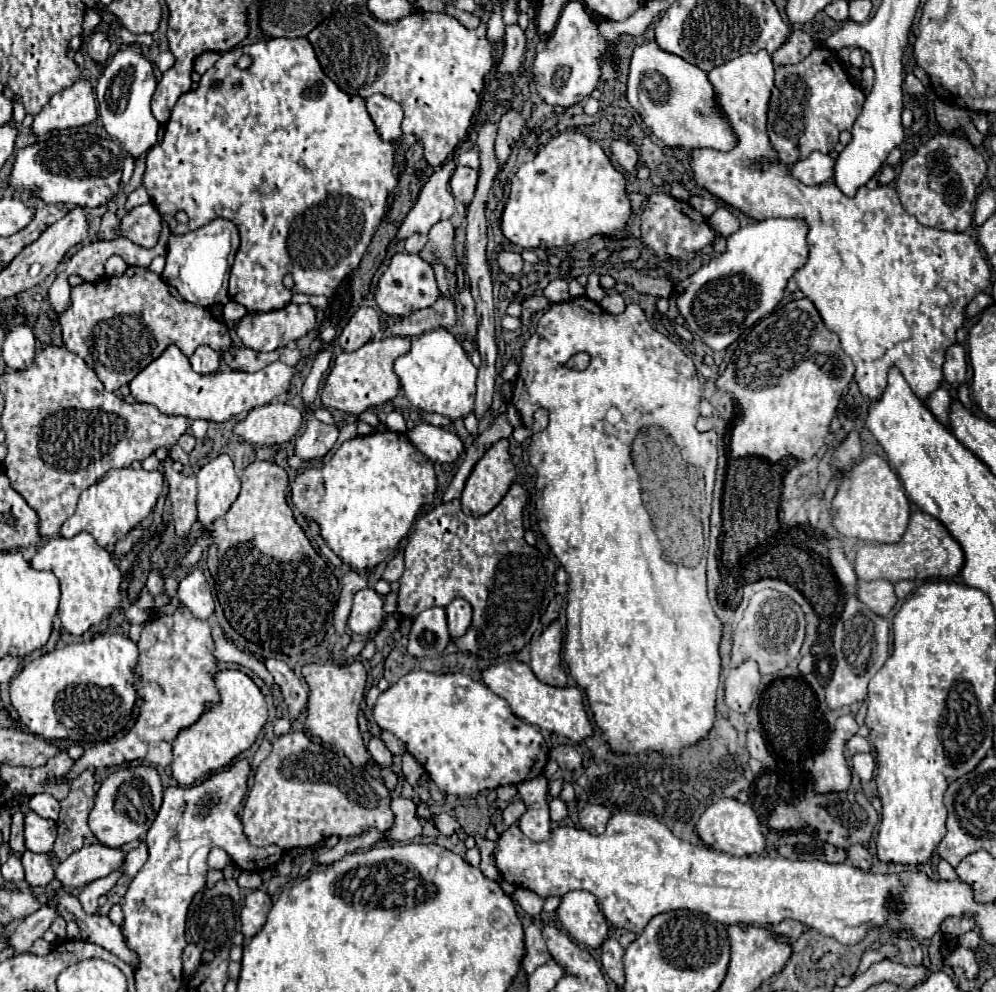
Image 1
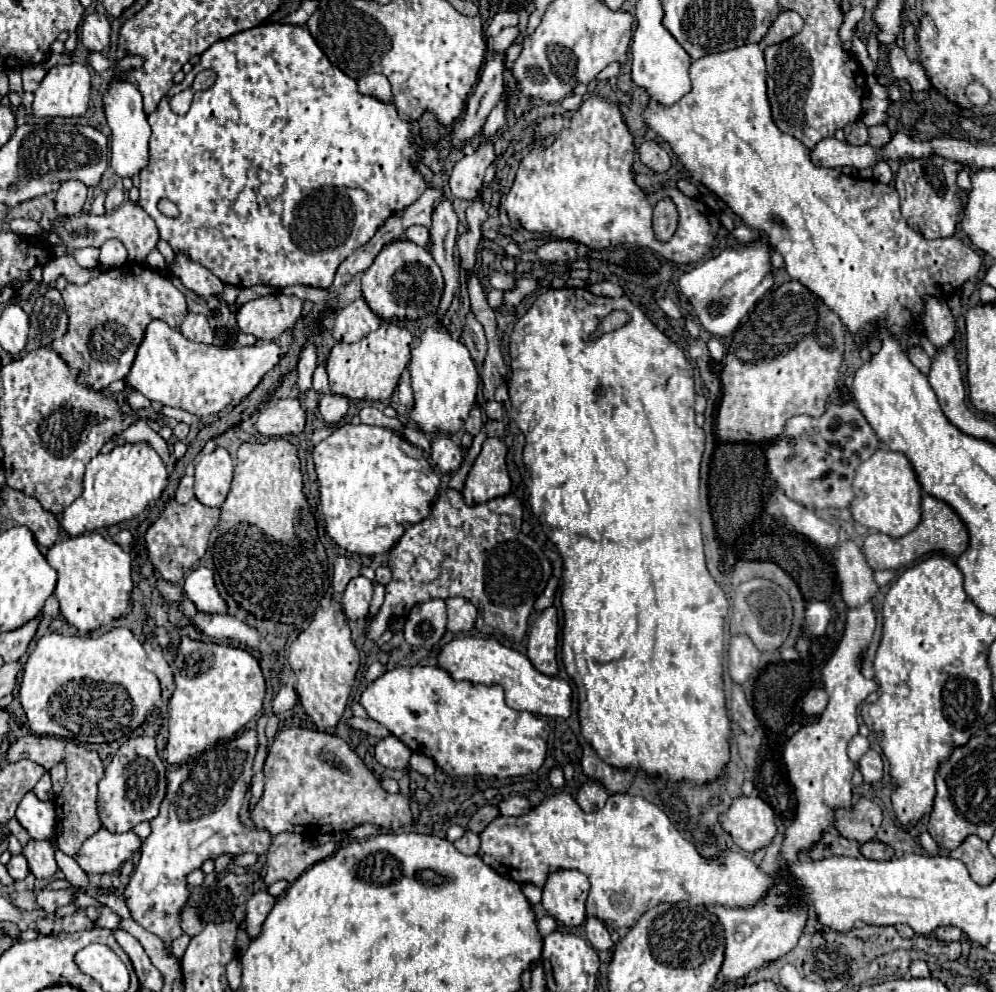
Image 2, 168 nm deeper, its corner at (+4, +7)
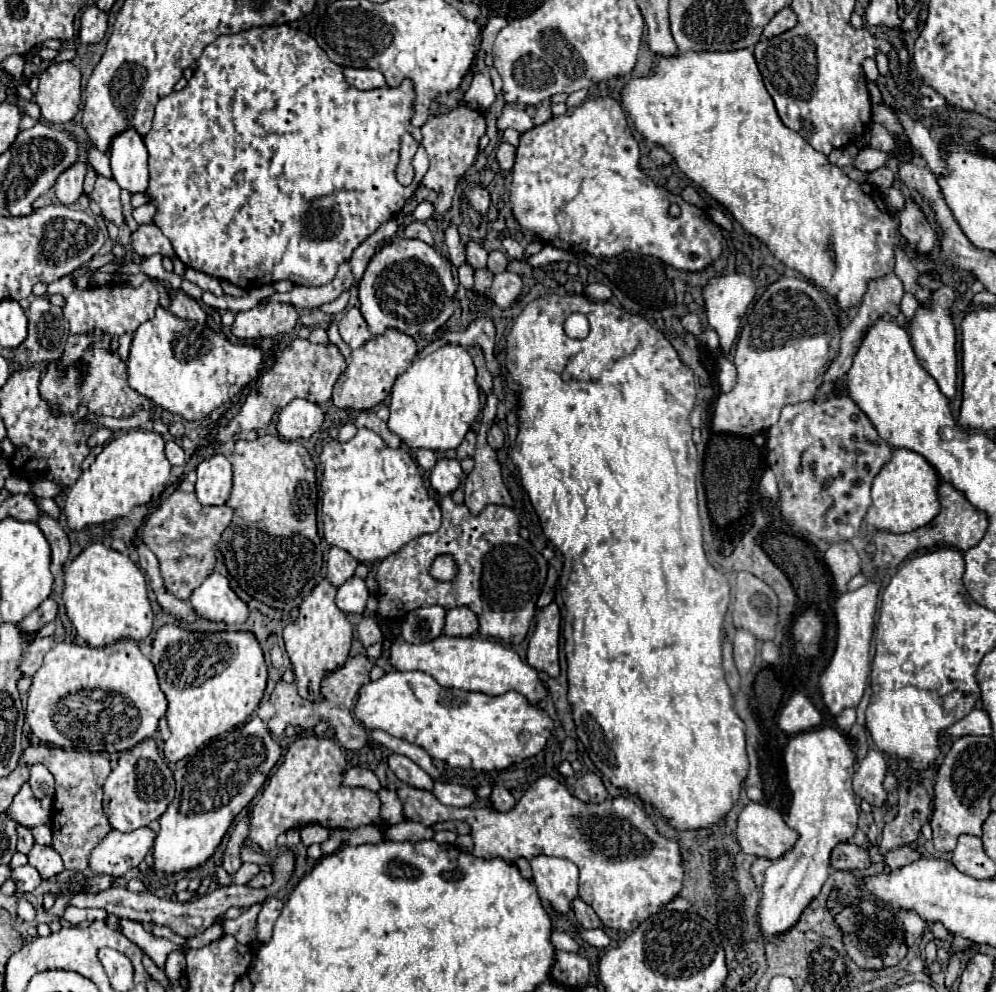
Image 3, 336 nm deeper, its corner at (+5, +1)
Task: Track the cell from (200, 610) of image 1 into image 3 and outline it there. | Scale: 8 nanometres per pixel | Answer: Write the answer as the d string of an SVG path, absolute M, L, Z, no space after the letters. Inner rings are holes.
M212 572L192 592L190 604L200 618L212 622L242 624L248 618L248 606L234 594L234 590L228 586L228 580L218 572Z

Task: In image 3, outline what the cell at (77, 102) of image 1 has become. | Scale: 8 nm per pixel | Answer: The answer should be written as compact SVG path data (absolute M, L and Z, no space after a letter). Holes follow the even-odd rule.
M72 62L50 64L40 74L38 92L34 102L40 106L42 120L54 122L70 122L82 102L82 74Z

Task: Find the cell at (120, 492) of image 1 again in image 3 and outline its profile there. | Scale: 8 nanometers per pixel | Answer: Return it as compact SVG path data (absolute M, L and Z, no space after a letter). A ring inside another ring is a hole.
M130 430L110 440L96 456L88 470L82 472L78 482L66 494L66 522L72 532L80 532L90 524L102 524L128 516L136 506L144 506L158 498L170 484L172 466L164 456L164 440L150 430Z

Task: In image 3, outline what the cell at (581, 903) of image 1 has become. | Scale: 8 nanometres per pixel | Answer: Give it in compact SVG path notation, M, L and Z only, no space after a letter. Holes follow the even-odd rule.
M550 856L532 858L530 866L540 900L558 914L568 914L578 894L578 868L570 860Z

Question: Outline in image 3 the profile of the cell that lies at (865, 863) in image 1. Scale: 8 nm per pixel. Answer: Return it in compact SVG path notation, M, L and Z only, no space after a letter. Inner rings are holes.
M900 846L900 848L894 848L894 850L886 852L884 858L882 858L882 862L884 862L888 868L896 870L896 868L902 868L902 866L906 866L906 864L918 860L918 858L920 858L920 854L918 854L916 850L912 850L910 846Z

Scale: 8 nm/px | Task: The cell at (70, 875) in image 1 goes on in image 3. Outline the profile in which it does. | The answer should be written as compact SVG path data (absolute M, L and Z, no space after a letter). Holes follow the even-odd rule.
M138 828L126 834L112 830L90 852L88 868L92 874L106 874L118 878L128 870L136 868L152 850L152 844L154 832L150 828Z

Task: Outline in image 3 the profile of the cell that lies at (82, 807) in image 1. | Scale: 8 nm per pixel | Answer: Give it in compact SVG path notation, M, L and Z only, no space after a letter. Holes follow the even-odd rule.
M30 746L22 754L22 762L28 766L44 764L56 780L56 798L50 810L50 826L54 838L54 850L62 856L66 870L88 870L90 850L112 830L108 818L102 810L102 786L110 774L110 760L98 752L78 752L62 750L56 746Z

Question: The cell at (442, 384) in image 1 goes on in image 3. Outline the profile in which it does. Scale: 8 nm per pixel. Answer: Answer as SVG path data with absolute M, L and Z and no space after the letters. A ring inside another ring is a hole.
M446 344L430 356L414 360L412 366L396 378L392 388L388 428L410 448L458 448L480 412L480 388L474 378L476 370L472 358L466 348L458 344Z

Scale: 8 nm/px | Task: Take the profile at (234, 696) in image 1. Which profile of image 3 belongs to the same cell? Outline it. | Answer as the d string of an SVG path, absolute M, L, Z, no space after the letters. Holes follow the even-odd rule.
M162 626L154 638L152 664L166 694L170 738L164 742L168 762L178 762L208 740L244 724L258 708L266 688L266 662L250 632L186 632Z

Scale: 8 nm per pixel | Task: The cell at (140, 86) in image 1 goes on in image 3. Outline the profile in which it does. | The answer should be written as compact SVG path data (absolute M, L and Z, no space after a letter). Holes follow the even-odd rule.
M128 128L112 138L110 168L120 188L136 194L148 186L148 150L142 136Z

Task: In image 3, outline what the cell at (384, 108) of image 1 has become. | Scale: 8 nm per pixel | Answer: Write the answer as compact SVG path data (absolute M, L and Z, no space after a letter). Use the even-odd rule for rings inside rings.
M344 68L344 76L348 84L352 84L358 90L374 90L374 88L384 88L384 76L380 70L354 70L354 68Z

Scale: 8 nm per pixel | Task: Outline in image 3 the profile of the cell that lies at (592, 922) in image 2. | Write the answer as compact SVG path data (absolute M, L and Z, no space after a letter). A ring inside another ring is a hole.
M580 898L574 900L572 910L574 910L574 914L576 914L576 918L578 918L578 922L580 922L580 926L582 926L584 930L600 928L600 918L598 918L598 916L594 914L594 910L592 910L590 906L586 906Z

